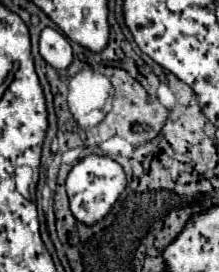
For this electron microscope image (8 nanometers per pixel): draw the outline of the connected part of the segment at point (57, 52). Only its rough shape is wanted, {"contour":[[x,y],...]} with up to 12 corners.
{"contour":[[44,28],[40,56],[58,70],[72,64],[68,38]]}

